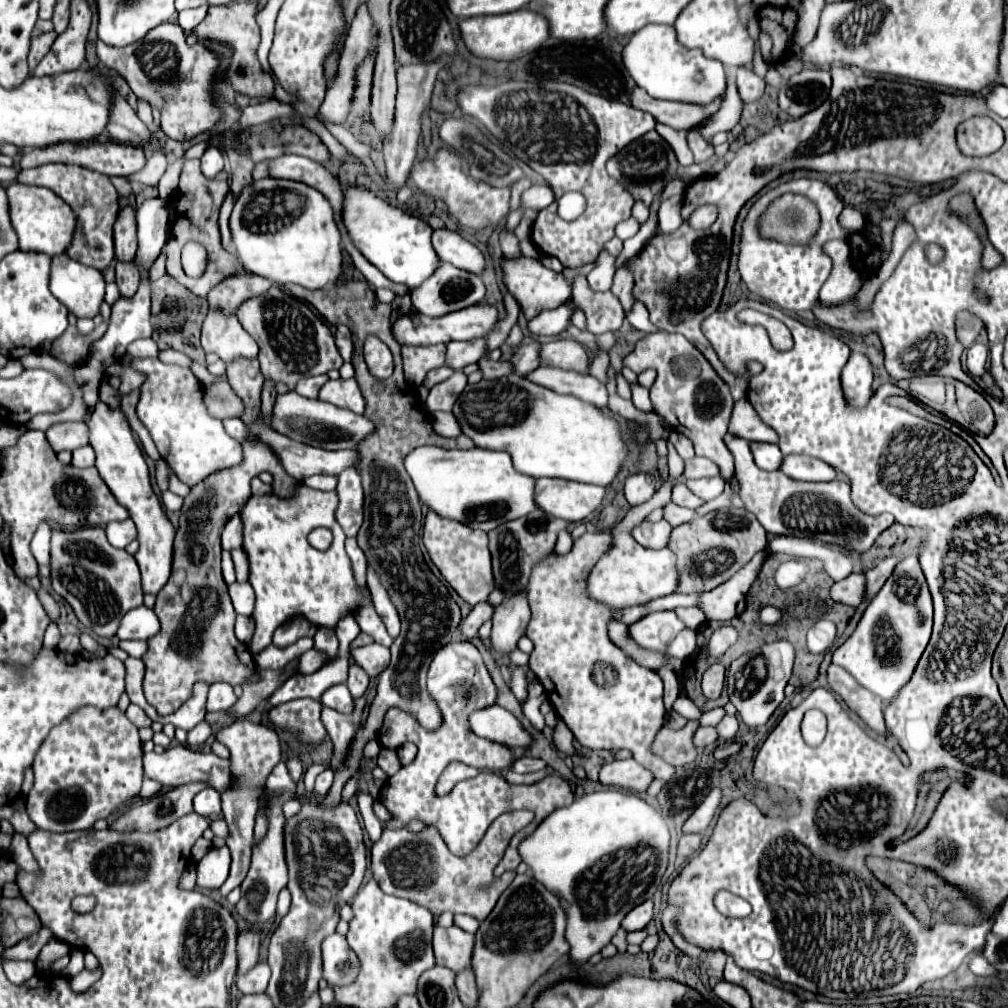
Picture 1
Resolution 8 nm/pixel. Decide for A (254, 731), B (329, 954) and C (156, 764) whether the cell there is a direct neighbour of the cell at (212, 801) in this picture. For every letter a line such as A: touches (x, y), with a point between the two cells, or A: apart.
A: touches (220, 803)
B: apart
C: touches (214, 789)

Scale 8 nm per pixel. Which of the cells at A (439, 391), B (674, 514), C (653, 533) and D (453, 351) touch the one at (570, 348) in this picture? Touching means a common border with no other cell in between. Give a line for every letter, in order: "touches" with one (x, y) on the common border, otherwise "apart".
A: apart
B: apart
C: apart
D: apart

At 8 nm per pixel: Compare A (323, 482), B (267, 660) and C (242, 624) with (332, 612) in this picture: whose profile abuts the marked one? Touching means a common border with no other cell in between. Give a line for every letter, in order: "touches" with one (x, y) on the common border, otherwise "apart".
A: touches (316, 488)
B: touches (263, 649)
C: touches (253, 630)

